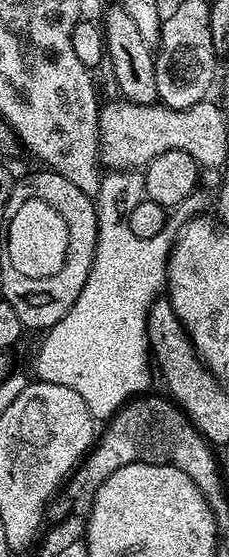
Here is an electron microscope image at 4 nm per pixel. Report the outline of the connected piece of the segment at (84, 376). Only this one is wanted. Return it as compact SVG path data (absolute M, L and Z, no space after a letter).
M139 169L112 170L100 179L100 191L94 196L96 208L96 254L92 258L92 267L86 276L86 285L78 292L78 300L43 335L40 355L36 362L40 365L39 381L50 384L62 384L74 388L90 408L93 419L111 419L112 415L133 396L140 396L152 382L150 369L150 351L148 349L148 313L153 302L165 293L168 280L168 257L172 254L172 245L176 243L177 231L166 228L153 238L134 236L128 223L130 212L145 201L144 176Z

